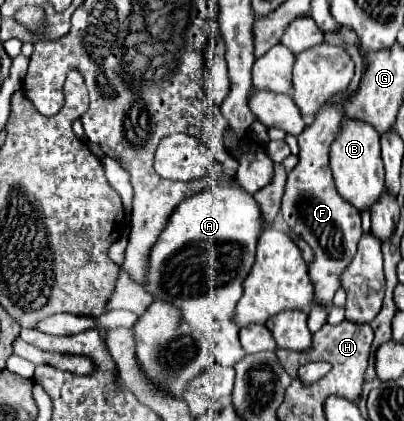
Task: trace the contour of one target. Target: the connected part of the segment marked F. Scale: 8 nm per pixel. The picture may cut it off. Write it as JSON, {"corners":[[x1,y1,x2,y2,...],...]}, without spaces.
{"corners":[[324,104,324,108,316,114,316,120,312,122,312,126,298,136,300,160,294,166,294,170,288,174,286,192,284,192,282,210,280,210,288,228,294,230,302,240,306,240,308,246,314,250,314,260,308,264,308,276,314,284,314,304,320,304,326,308,332,306,332,298,336,290,340,288,342,272,352,262,358,240,362,236,360,212,338,194,334,178,332,178,332,170,328,164,328,150,330,150,332,138,336,136,336,130,340,128,342,116,344,112,340,106]]}

